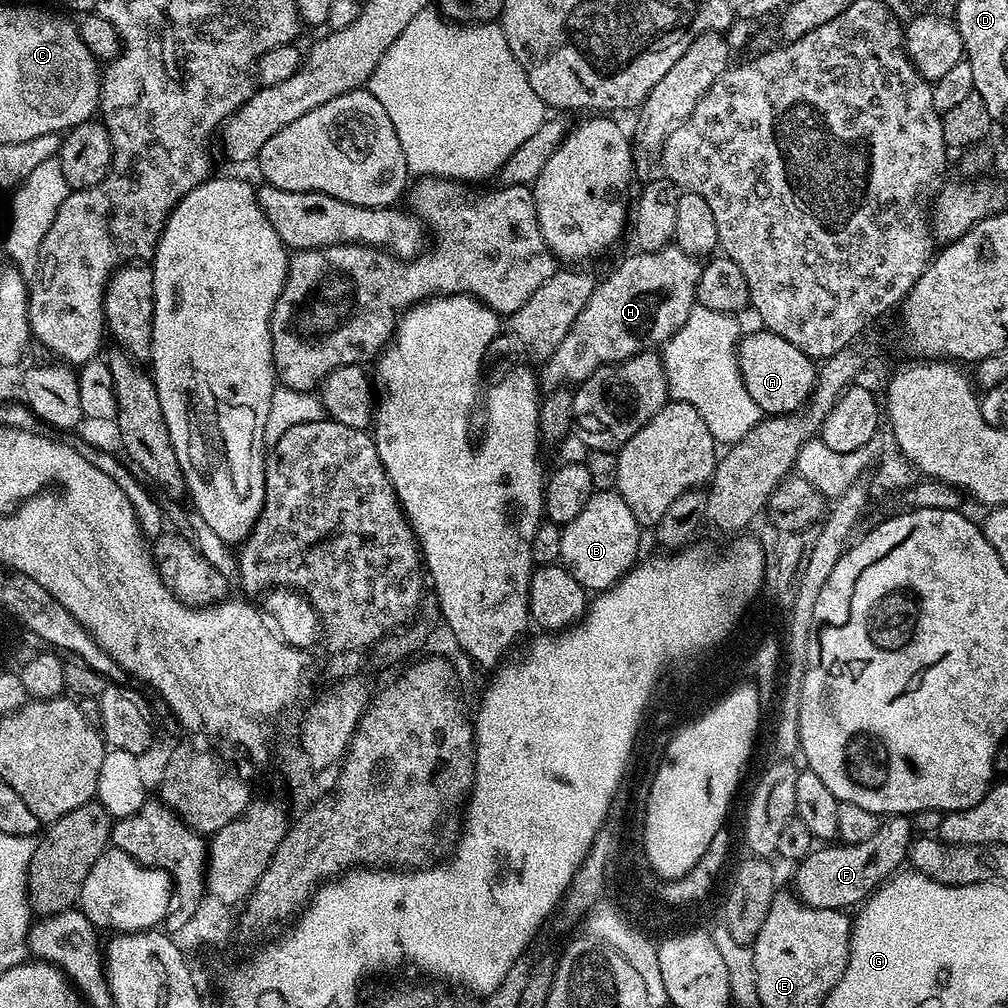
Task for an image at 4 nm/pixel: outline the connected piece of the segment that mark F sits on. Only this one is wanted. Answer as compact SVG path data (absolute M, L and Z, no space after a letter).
M907 815L889 816L874 830L866 842L857 844L845 844L843 842L833 843L831 846L817 847L806 859L799 861L796 868L796 888L795 895L799 896L806 906L815 908L835 908L837 910L851 909L851 904L855 906L863 905L864 901L893 874L901 871L902 865L908 860L908 849L911 848L914 839L914 829L911 819Z

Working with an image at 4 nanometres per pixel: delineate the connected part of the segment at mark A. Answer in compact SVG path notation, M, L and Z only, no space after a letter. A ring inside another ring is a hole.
M759 330L741 335L736 345L736 357L742 374L742 382L746 382L746 390L750 390L750 398L758 402L761 413L769 416L784 416L787 412L796 412L807 403L816 385L817 365L812 357L802 354L798 346L790 346L786 338L778 338L778 334L767 330Z

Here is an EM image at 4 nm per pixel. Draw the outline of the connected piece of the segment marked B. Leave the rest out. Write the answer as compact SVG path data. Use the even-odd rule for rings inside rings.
M615 490L593 491L590 502L582 506L578 518L563 525L563 530L560 555L563 567L592 594L613 588L632 569L641 555L639 544L642 526L634 518L630 506L626 506L620 493Z

